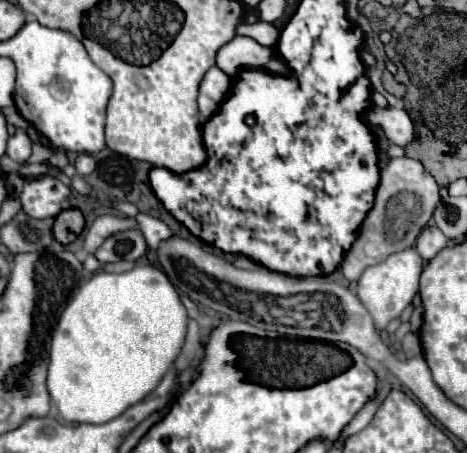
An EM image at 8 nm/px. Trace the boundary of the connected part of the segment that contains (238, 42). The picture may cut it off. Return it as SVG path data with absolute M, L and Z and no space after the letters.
M234 36L216 54L216 66L228 76L236 76L240 68L266 68L278 74L286 74L284 62L274 54L272 48L258 44L250 36Z

